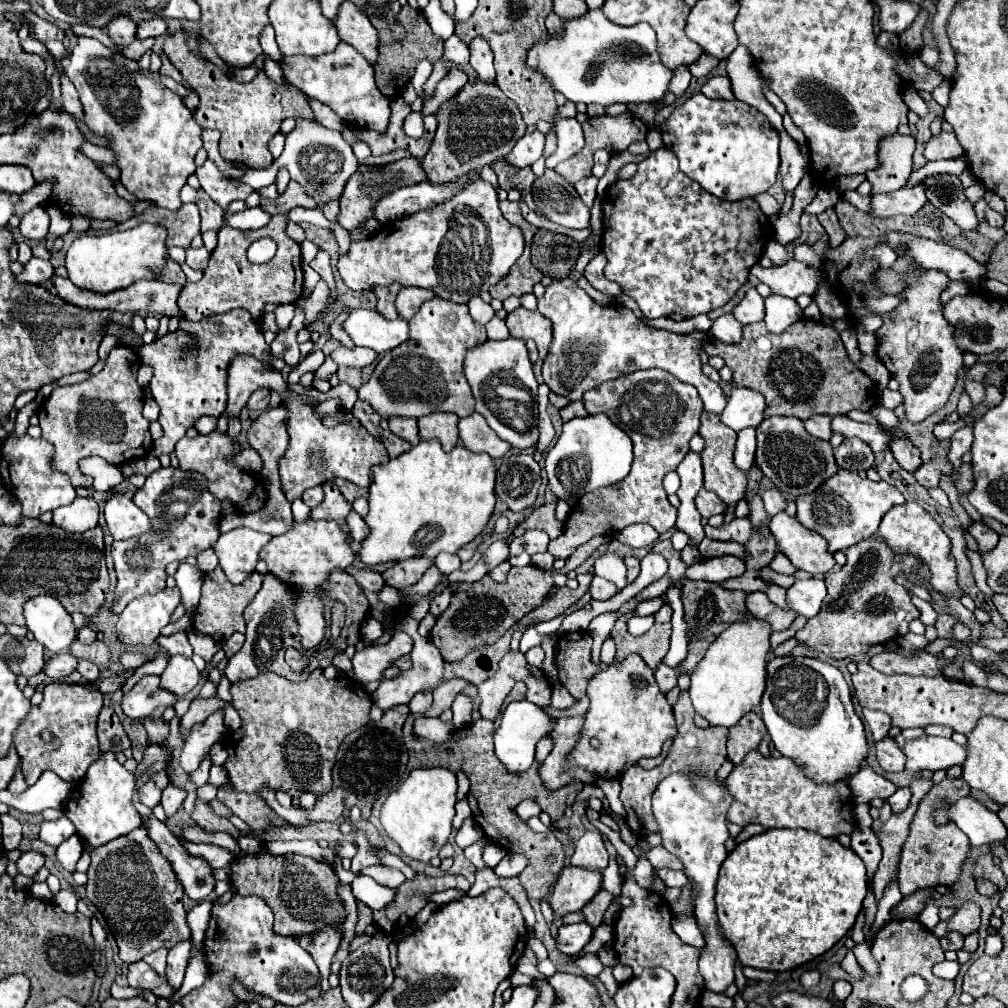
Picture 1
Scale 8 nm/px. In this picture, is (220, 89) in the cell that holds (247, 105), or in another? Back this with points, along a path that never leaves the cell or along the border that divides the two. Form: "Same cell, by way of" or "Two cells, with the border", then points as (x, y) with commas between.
Same cell, by way of (231, 103)

